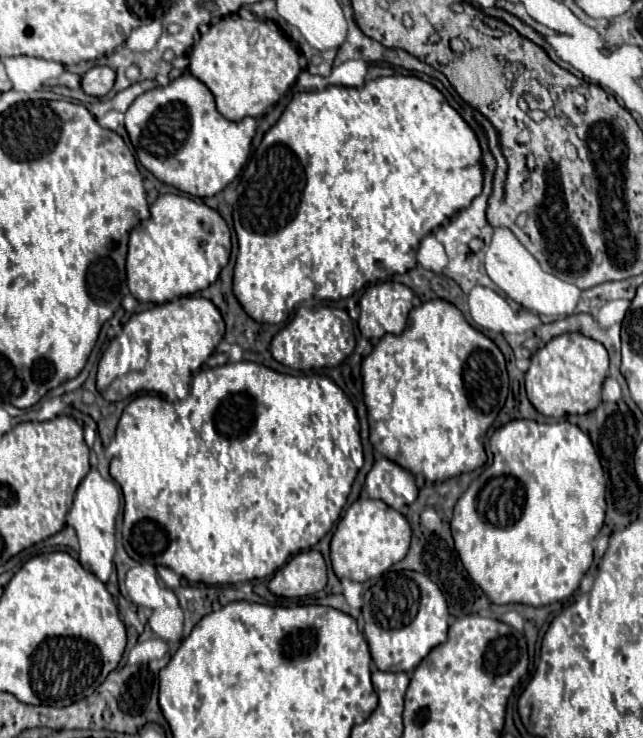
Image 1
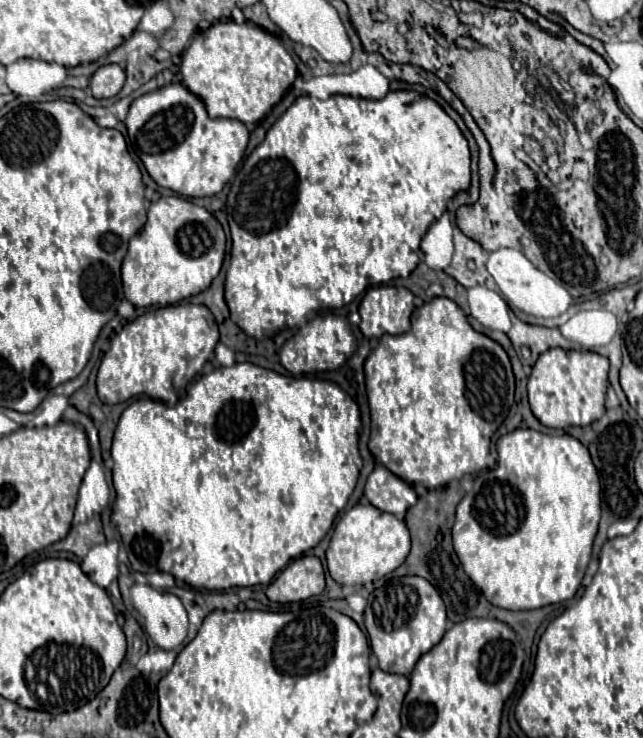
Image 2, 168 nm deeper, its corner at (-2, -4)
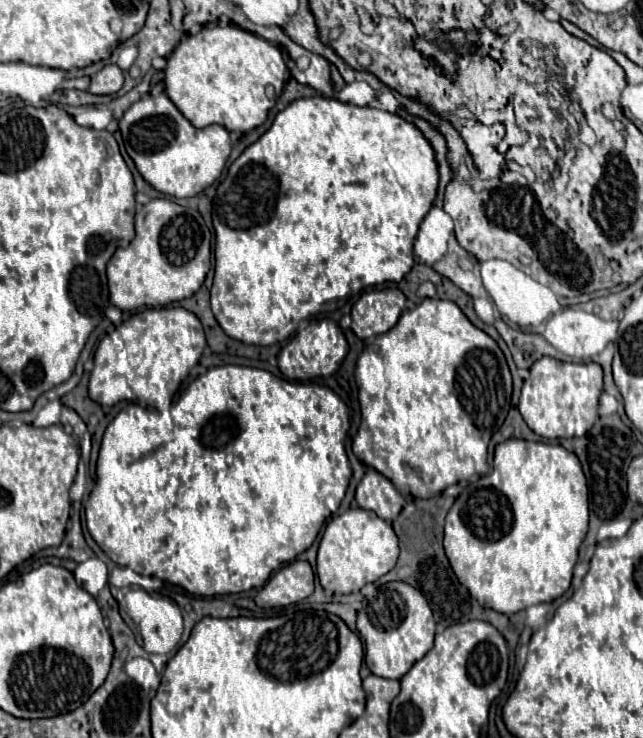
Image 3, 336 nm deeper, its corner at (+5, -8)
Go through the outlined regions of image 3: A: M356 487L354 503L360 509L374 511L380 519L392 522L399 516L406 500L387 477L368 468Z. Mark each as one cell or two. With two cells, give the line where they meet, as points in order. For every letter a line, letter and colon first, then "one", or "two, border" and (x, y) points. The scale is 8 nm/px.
A: one

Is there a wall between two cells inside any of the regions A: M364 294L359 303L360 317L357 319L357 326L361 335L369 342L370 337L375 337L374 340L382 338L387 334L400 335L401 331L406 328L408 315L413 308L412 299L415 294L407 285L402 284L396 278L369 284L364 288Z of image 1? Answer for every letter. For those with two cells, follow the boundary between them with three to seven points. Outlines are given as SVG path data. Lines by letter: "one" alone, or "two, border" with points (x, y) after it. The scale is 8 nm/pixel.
A: one

